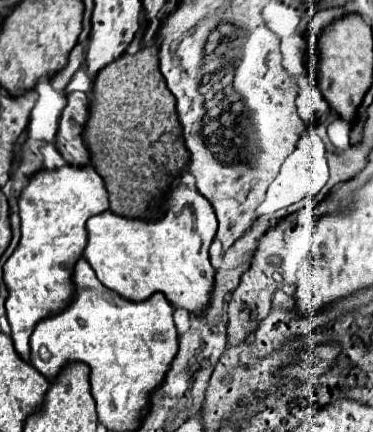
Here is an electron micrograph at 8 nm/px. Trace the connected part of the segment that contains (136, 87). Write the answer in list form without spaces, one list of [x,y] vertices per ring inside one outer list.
[[[142,48],[138,54],[124,52],[112,64],[104,66],[88,92],[90,114],[84,126],[84,144],[90,152],[90,164],[106,182],[110,210],[118,216],[146,218],[150,204],[156,204],[156,198],[164,194],[178,174],[182,174],[182,168],[188,162],[188,150],[184,148],[182,128],[176,116],[176,100],[166,88],[166,80],[162,86],[162,80],[156,52],[152,48]]]

